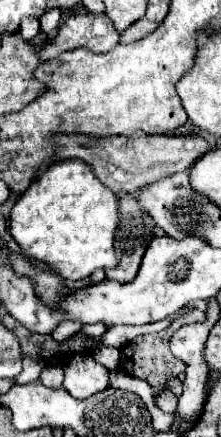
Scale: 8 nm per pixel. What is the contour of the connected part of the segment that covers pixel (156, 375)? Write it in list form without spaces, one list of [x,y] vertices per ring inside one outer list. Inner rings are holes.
[[[194,310],[192,314],[188,314],[188,316],[184,316],[182,320],[178,320],[178,322],[174,322],[172,326],[168,326],[166,330],[162,330],[160,334],[146,334],[146,336],[138,336],[136,340],[132,340],[132,342],[128,342],[124,348],[122,348],[122,356],[120,356],[120,368],[122,370],[126,370],[126,374],[130,374],[130,376],[134,376],[134,378],[142,378],[142,380],[146,380],[152,388],[154,388],[154,392],[156,394],[160,394],[166,386],[166,380],[168,378],[172,378],[172,376],[178,376],[180,372],[184,372],[186,370],[186,364],[180,360],[180,358],[176,358],[176,356],[172,356],[172,352],[170,352],[170,348],[166,348],[166,340],[170,340],[170,336],[182,326],[182,324],[188,324],[188,322],[196,322],[196,320],[202,320],[204,318],[204,314],[202,312],[198,312],[198,310]]]

